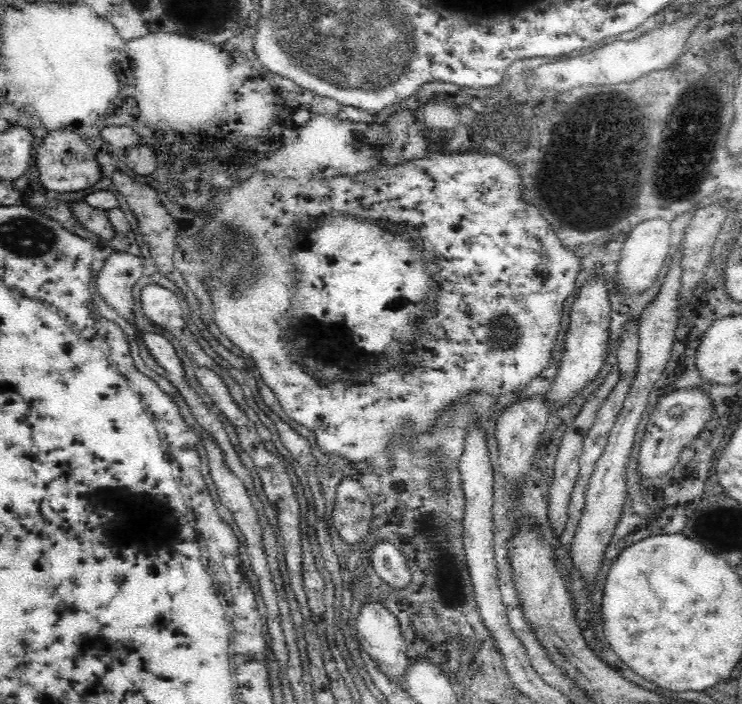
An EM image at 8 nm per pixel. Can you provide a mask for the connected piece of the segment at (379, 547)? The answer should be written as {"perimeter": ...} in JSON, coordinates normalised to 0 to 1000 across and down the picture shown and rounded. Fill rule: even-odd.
{"perimeter":[[[515,770],[504,776],[501,798],[507,815],[531,838],[547,838],[553,830],[553,813],[547,804],[547,793],[531,773]]]}

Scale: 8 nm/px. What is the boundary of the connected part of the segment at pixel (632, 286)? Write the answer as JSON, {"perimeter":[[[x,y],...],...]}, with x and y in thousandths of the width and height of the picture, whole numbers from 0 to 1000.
{"perimeter":[[[877,310],[858,318],[845,335],[833,369],[833,411],[836,416],[856,419],[868,415],[881,403],[891,386],[903,349],[903,317],[895,311]]]}

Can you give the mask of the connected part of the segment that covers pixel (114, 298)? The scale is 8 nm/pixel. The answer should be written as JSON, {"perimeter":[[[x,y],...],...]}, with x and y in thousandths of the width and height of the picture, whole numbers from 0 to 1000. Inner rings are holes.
{"perimeter":[[[151,358],[131,392],[129,409],[148,438],[181,457],[178,409],[191,395],[193,369],[171,358]]]}

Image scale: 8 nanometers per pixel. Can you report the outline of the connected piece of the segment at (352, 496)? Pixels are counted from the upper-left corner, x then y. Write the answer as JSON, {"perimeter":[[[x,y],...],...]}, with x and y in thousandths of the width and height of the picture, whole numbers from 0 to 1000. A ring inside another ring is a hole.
{"perimeter":[[[464,679],[456,686],[447,744],[469,773],[480,773],[497,756],[501,712],[482,680]]]}

